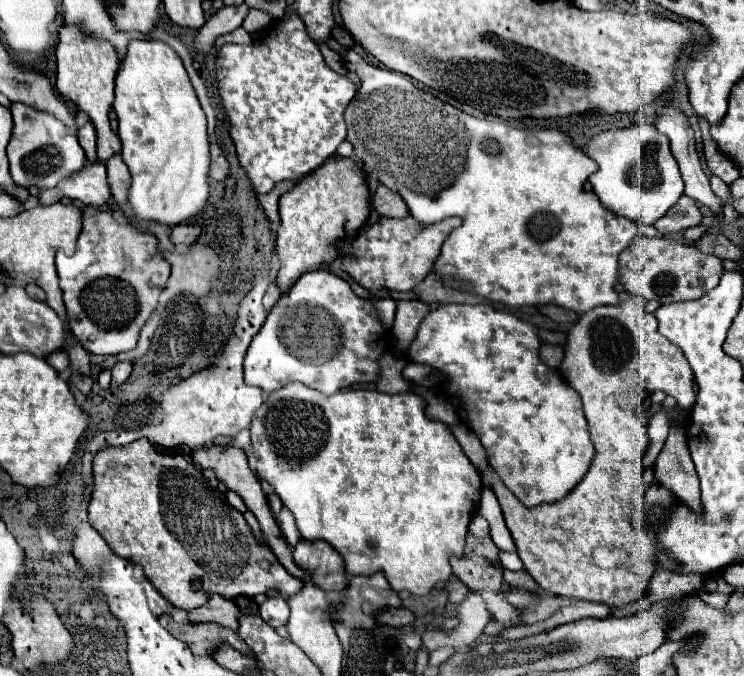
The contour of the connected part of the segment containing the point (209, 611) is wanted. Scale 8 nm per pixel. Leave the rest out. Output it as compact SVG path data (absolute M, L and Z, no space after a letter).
M215 594L215 596L211 596L209 604L189 612L189 622L213 622L213 624L221 624L225 628L237 630L239 616L241 616L241 612L231 600Z

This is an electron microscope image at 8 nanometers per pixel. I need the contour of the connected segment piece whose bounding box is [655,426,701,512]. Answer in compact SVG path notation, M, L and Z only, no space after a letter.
M679 426L671 428L671 434L655 462L655 480L671 490L679 500L685 500L689 508L701 512L701 490L695 464L689 456L687 438Z

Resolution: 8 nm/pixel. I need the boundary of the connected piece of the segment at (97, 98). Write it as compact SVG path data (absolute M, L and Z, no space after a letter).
M65 24L59 30L57 44L57 90L73 100L85 114L89 114L91 122L97 128L97 160L105 162L111 156L121 152L121 140L109 126L109 110L113 106L113 90L115 90L115 74L119 68L119 56L115 48L97 36L85 34L85 30L77 24Z

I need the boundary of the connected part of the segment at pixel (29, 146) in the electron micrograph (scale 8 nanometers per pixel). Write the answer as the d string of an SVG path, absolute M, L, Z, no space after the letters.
M13 102L11 104L13 114L13 138L7 146L7 158L11 162L9 174L17 186L23 188L55 188L65 176L73 176L85 166L85 152L77 142L77 136L69 132L69 128L57 120L49 112L41 112L35 108L29 108L27 104Z

